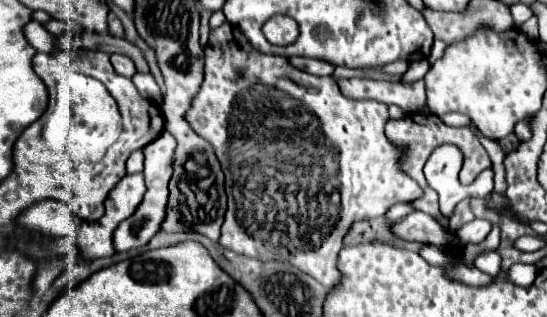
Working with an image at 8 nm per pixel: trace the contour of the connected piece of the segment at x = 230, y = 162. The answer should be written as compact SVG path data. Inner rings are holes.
M229 22L209 34L209 44L205 46L205 78L191 108L185 112L185 120L195 134L213 146L225 174L229 208L219 242L251 258L287 260L305 274L311 274L327 290L335 290L341 280L337 256L355 220L383 216L393 204L413 202L423 196L421 186L399 170L399 154L385 136L385 124L389 120L385 104L351 100L341 94L335 78L313 76L297 70L283 56L257 52L241 28ZM329 142L339 152L339 172L335 172L335 150L331 150Z

